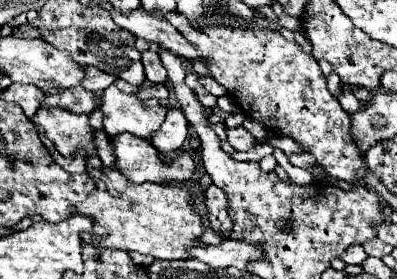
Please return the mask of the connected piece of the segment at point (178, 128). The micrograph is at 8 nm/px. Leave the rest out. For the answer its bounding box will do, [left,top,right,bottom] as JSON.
[152,109,188,153]

